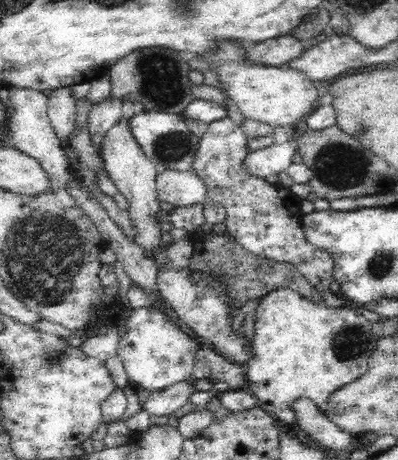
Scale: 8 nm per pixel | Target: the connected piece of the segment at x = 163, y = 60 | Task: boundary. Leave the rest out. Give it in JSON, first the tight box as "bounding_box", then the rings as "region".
{"bounding_box":[107,49,195,115],"region":[[[139,49],[118,59],[107,71],[112,83],[110,96],[123,101],[139,102],[145,110],[182,115],[187,105],[195,99],[191,93],[191,80],[188,78],[190,70],[189,62],[181,57],[180,52],[173,49]]]}

